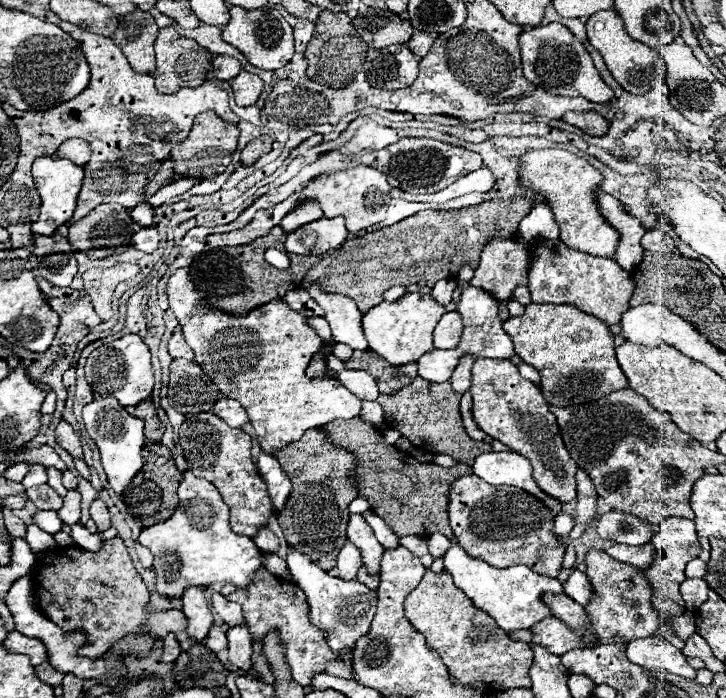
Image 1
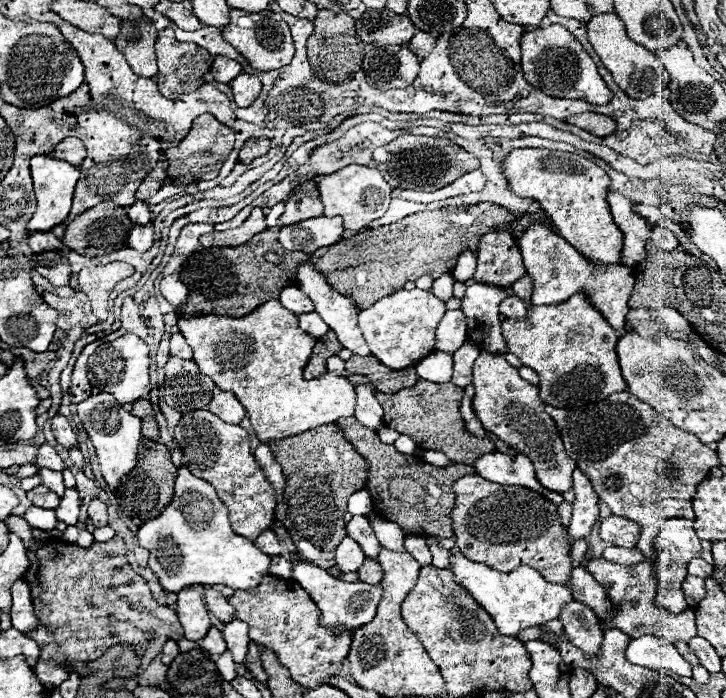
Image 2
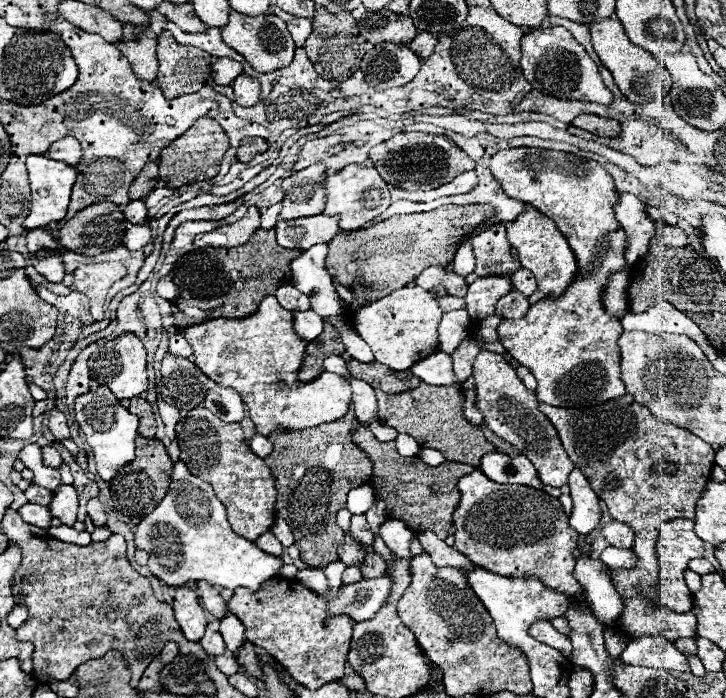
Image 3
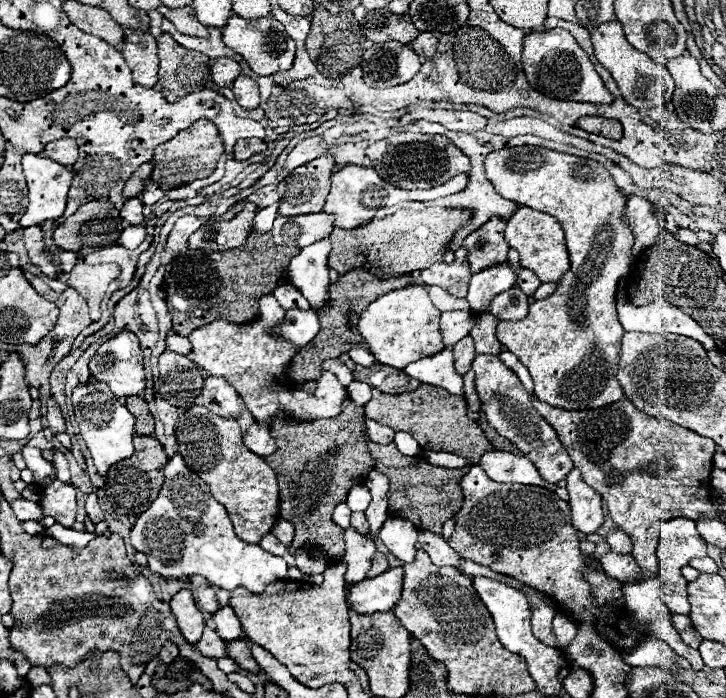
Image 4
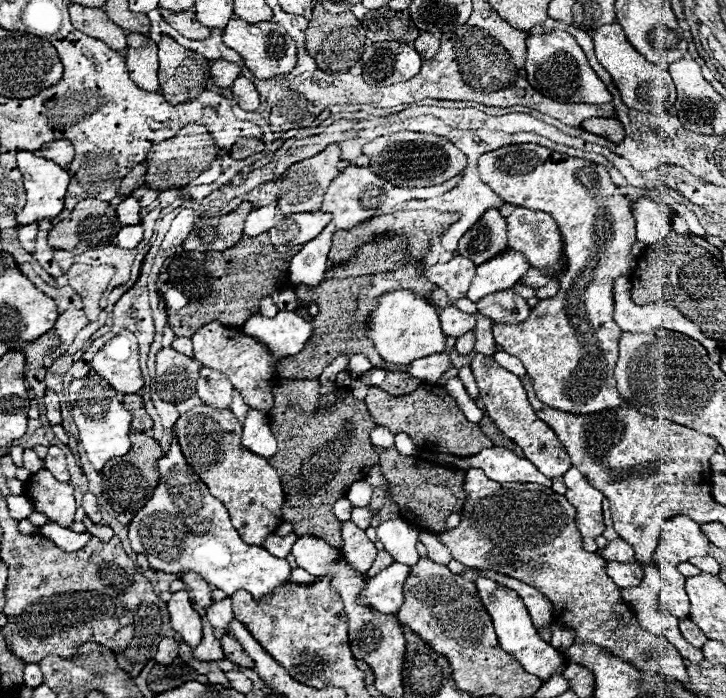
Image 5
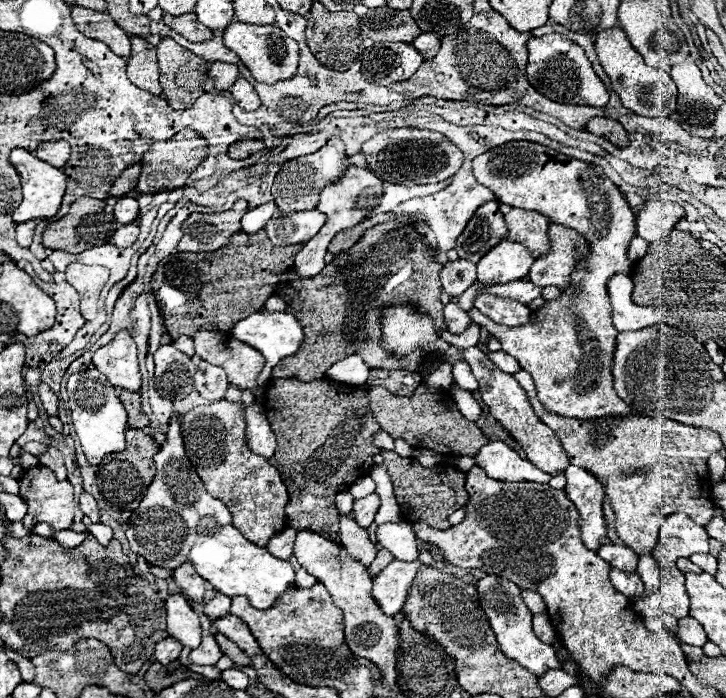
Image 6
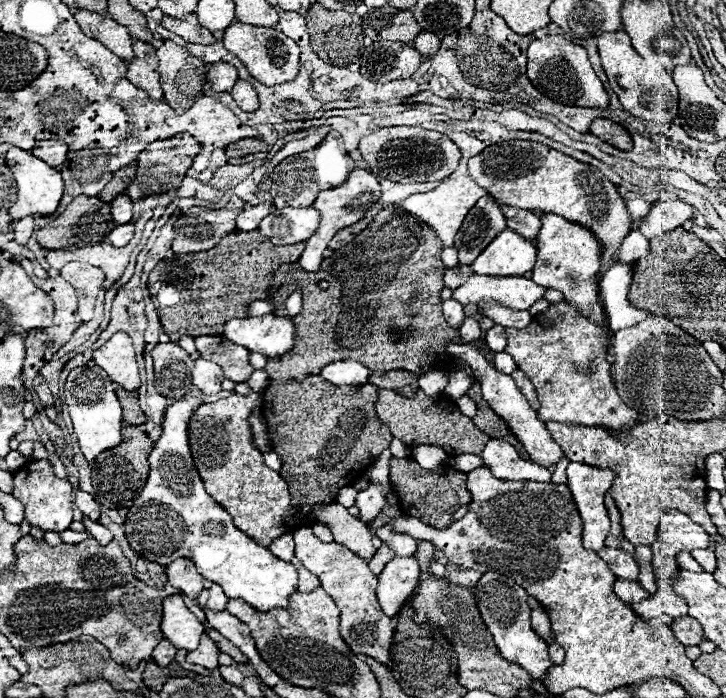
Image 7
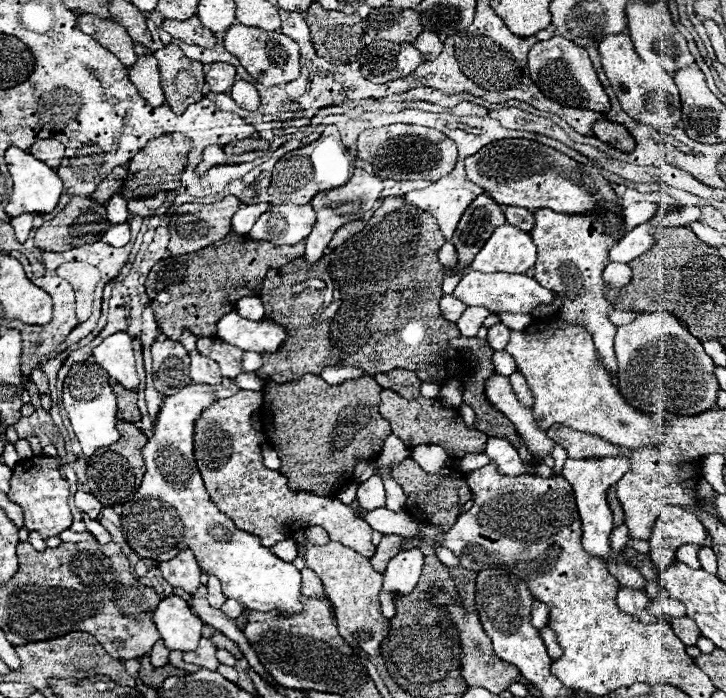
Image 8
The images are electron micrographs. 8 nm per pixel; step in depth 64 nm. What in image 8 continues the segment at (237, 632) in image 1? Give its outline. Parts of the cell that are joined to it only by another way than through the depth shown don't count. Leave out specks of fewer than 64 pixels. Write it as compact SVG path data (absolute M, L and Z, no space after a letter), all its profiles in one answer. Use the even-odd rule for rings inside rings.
M210 576L208 580L208 602L212 608L220 608L226 602L226 596L220 590L220 580L216 580L214 576Z

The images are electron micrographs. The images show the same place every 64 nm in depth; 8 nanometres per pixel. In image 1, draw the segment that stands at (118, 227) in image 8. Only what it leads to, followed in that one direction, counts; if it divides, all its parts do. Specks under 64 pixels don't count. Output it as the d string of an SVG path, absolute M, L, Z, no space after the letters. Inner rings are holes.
M142 228L140 232L136 232L136 234L132 236L134 248L138 248L138 250L142 250L142 252L148 252L148 254L156 252L158 246L160 246L160 242L162 242L162 240L160 240L156 228Z

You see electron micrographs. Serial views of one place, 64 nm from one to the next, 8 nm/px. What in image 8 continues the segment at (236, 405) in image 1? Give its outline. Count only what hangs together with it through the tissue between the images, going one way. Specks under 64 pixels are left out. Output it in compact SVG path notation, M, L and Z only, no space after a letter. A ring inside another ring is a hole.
M190 354L192 362L190 362L190 376L194 382L198 384L212 384L218 386L222 382L222 374L220 368L214 360L202 356L202 354Z

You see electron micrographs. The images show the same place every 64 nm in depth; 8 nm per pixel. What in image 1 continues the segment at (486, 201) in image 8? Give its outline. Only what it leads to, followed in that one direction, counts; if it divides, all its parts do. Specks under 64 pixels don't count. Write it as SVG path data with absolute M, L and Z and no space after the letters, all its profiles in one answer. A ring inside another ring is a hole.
M492 240L480 256L480 266L474 272L474 278L470 280L470 286L484 288L486 292L492 292L496 300L508 300L512 298L512 292L520 284L528 284L528 264L532 262L532 250L528 244L516 242L516 240Z

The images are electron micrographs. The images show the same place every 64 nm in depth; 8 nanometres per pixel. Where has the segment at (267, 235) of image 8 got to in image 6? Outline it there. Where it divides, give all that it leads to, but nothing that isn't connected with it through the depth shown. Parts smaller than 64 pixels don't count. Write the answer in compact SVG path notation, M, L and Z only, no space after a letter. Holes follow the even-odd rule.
M304 210L304 212L278 212L280 216L272 218L264 230L274 246L290 246L290 244L304 244L326 222L326 216L318 210Z

